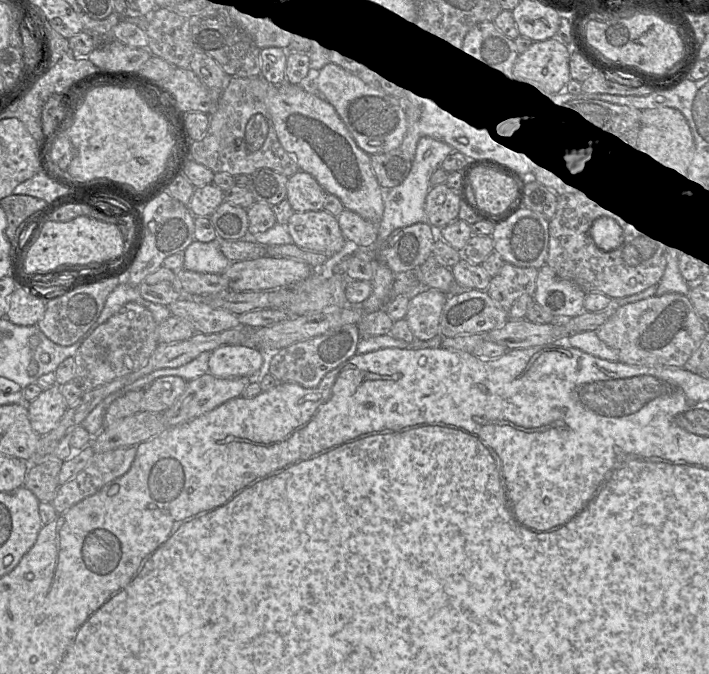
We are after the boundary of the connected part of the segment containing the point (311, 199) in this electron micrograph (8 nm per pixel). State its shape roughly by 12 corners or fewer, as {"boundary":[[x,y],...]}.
{"boundary":[[307,172],[288,177],[294,212],[322,210],[326,194]]}

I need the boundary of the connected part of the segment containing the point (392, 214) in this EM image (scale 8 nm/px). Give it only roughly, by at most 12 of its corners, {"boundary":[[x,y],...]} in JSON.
{"boundary":[[423,136],[401,184],[383,188],[377,240],[427,222],[430,177],[455,149]]}

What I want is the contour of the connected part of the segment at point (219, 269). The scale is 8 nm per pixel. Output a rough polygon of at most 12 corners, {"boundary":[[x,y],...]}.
{"boundary":[[218,237],[194,240],[183,252],[183,268],[222,274],[232,263]]}

